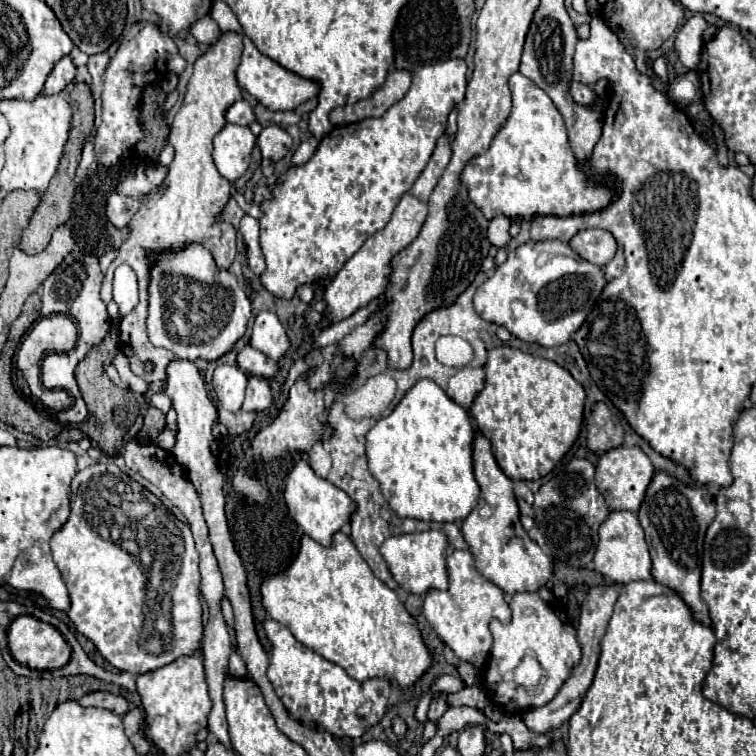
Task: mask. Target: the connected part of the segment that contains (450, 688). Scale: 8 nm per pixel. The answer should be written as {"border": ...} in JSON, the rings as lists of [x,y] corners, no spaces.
{"border":[[[452,675],[440,676],[431,688],[432,692],[443,692],[443,693],[456,693],[463,689],[466,685],[461,678]]]}

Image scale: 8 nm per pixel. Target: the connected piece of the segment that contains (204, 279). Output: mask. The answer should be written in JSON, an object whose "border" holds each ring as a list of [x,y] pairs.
{"border":[[[184,245],[178,251],[164,251],[148,255],[148,319],[146,329],[152,345],[170,349],[176,357],[194,361],[198,357],[214,361],[234,347],[234,343],[244,335],[244,325],[250,319],[250,299],[244,287],[228,269],[216,269],[212,253],[204,245]]]}

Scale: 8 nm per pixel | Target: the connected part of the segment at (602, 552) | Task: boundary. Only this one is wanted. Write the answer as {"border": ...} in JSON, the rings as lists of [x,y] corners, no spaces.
{"border":[[[610,511],[608,519],[600,525],[598,531],[598,549],[594,555],[594,569],[604,577],[610,577],[616,583],[630,583],[638,579],[650,579],[650,555],[644,541],[644,531],[640,527],[638,515],[632,511]]]}

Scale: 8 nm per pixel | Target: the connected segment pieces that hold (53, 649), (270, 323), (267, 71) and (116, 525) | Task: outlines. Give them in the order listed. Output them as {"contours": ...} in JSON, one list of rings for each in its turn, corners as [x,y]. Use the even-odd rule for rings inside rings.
{"contours":[[[[20,615],[12,621],[8,647],[18,663],[38,671],[60,669],[70,659],[70,647],[60,631],[28,615]]],[[[260,311],[254,319],[250,345],[262,353],[266,353],[270,359],[278,361],[284,357],[284,353],[290,347],[286,329],[282,327],[280,319],[272,311]]],[[[244,37],[244,51],[242,51],[242,61],[236,71],[238,85],[248,91],[258,103],[262,103],[270,111],[292,111],[300,103],[312,99],[318,95],[318,85],[310,79],[302,79],[284,67],[280,67],[276,61],[264,57],[248,37]]],[[[96,463],[96,465],[90,465],[82,471],[78,471],[70,483],[70,517],[68,521],[52,535],[50,539],[50,547],[52,547],[52,553],[54,553],[54,561],[64,577],[64,583],[68,587],[68,593],[70,593],[70,609],[68,609],[68,617],[70,621],[76,625],[76,629],[86,637],[90,639],[98,653],[116,669],[120,671],[128,671],[128,673],[134,673],[134,675],[140,675],[140,673],[148,673],[148,671],[154,671],[158,667],[164,667],[168,663],[172,663],[174,659],[182,657],[182,655],[192,655],[196,649],[202,647],[202,603],[200,603],[200,573],[198,573],[198,551],[194,547],[194,541],[192,541],[192,533],[190,533],[190,527],[182,521],[178,521],[164,505],[162,501],[152,495],[148,489],[144,491],[142,485],[134,483],[132,485],[132,479],[122,473],[114,463]],[[136,507],[154,507],[154,513],[148,513],[148,509],[142,513],[138,511],[140,515],[144,517],[136,517],[134,509]]]]}

